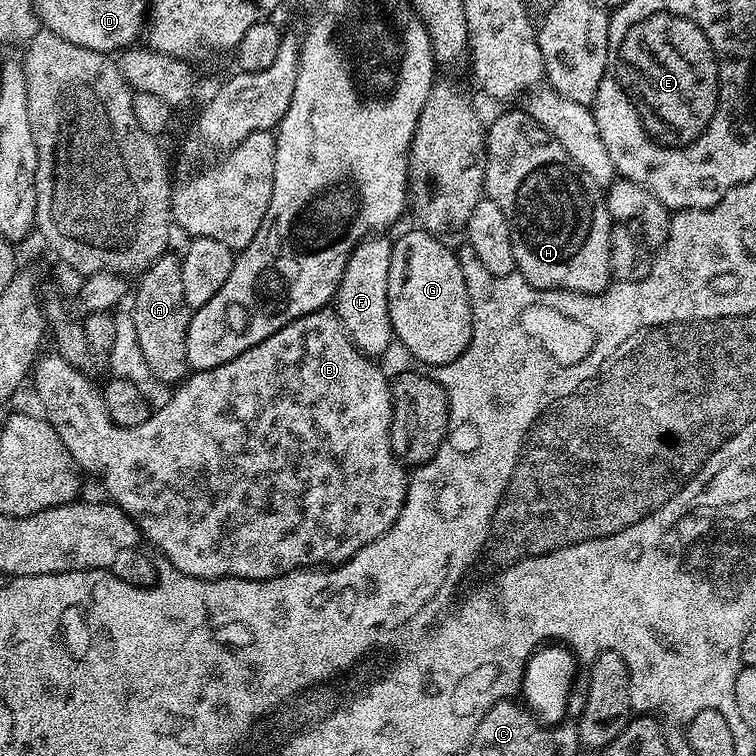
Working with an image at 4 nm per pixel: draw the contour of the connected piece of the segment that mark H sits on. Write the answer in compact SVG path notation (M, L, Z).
M523 110L517 112L504 112L493 124L489 123L484 137L484 149L488 157L486 158L486 170L484 171L484 190L487 199L498 202L498 207L502 209L502 214L506 214L506 222L510 226L510 238L514 246L514 258L519 275L530 286L543 288L545 290L563 290L566 292L584 292L587 296L597 296L600 292L608 289L610 281L613 279L612 267L610 266L610 246L612 245L612 233L614 231L614 221L612 215L608 213L606 202L602 198L602 188L586 174L566 154L564 147L550 135L545 128L540 128L535 120L528 117L528 113Z

